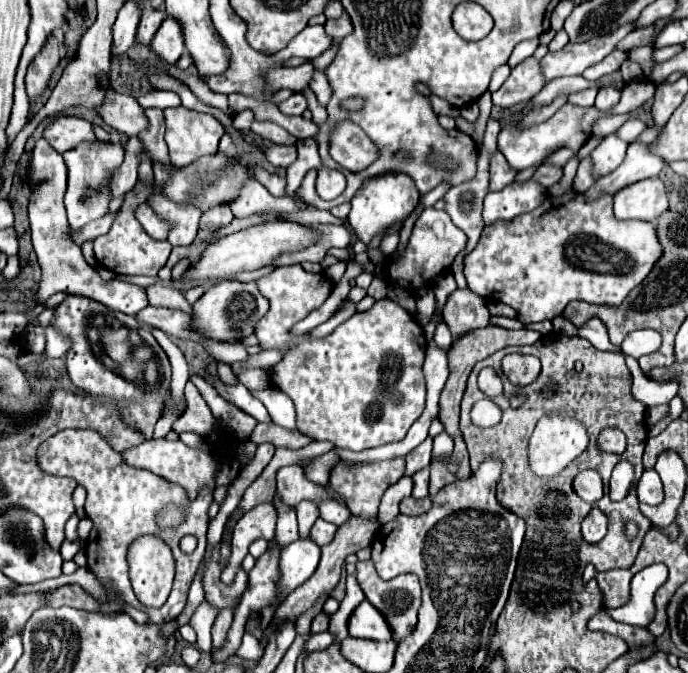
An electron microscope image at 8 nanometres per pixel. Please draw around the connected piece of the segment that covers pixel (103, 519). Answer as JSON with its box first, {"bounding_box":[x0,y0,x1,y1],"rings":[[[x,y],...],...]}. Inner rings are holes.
{"bounding_box":[37,430,213,624],"rings":[[[63,430],[57,432],[55,436],[51,436],[49,440],[45,440],[39,450],[37,450],[37,464],[43,472],[49,472],[53,476],[71,476],[75,478],[81,486],[85,486],[87,490],[87,502],[85,502],[85,512],[87,518],[91,518],[93,522],[93,530],[91,536],[87,538],[85,544],[85,554],[87,554],[87,562],[89,562],[89,570],[103,582],[103,586],[107,586],[109,582],[117,586],[119,594],[123,596],[123,600],[127,604],[131,604],[133,608],[143,608],[143,604],[139,604],[139,600],[133,594],[131,588],[131,580],[129,580],[129,564],[127,564],[127,550],[129,544],[145,534],[155,534],[159,536],[173,552],[175,556],[175,584],[173,590],[169,594],[169,600],[157,608],[157,610],[145,610],[145,614],[149,616],[151,624],[163,624],[169,622],[173,618],[177,618],[187,602],[187,590],[199,570],[199,564],[203,560],[205,554],[205,546],[207,546],[207,526],[209,526],[209,506],[213,502],[213,490],[211,488],[203,488],[199,490],[199,496],[189,502],[185,488],[181,488],[179,484],[167,482],[165,478],[149,472],[149,470],[139,470],[139,468],[127,468],[127,464],[123,464],[121,456],[109,446],[105,444],[105,440],[93,432],[93,430]],[[167,504],[177,504],[189,510],[187,520],[177,526],[177,528],[159,528],[155,522],[155,514],[165,508]],[[185,534],[193,534],[197,538],[197,548],[191,554],[183,554],[179,550],[179,540]]]}

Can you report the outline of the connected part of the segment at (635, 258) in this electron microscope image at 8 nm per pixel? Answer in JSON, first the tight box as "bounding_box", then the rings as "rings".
{"bounding_box":[465,190,663,324],"rings":[[[573,190],[561,198],[549,198],[551,200],[545,200],[527,216],[517,216],[509,222],[497,220],[495,224],[483,228],[475,250],[465,256],[465,276],[469,274],[469,288],[483,298],[503,300],[515,308],[517,318],[523,324],[553,320],[563,314],[565,306],[573,300],[583,300],[597,306],[619,306],[663,256],[663,246],[659,244],[655,224],[641,220],[615,220],[609,196],[601,196],[595,204],[587,204],[583,194]]]}

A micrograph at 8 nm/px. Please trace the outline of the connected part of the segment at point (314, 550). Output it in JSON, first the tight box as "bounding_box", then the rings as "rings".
{"bounding_box":[277,540,319,596],"rings":[[[295,540],[281,548],[277,588],[283,596],[289,596],[315,572],[319,564],[319,552],[319,546],[315,546],[311,540]]]}

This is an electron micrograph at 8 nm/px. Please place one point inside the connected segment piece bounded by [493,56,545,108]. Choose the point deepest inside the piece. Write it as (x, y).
(526, 79)

